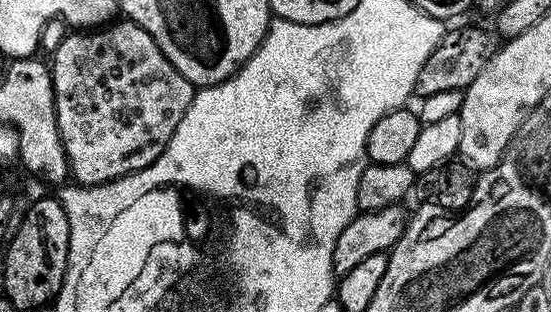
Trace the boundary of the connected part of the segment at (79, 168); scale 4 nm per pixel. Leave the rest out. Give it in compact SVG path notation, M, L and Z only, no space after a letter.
M117 19L92 31L77 32L81 33L63 38L53 49L54 111L72 180L78 185L105 185L146 169L163 155L175 127L183 123L183 115L191 107L195 86L163 55L155 39L133 21Z

